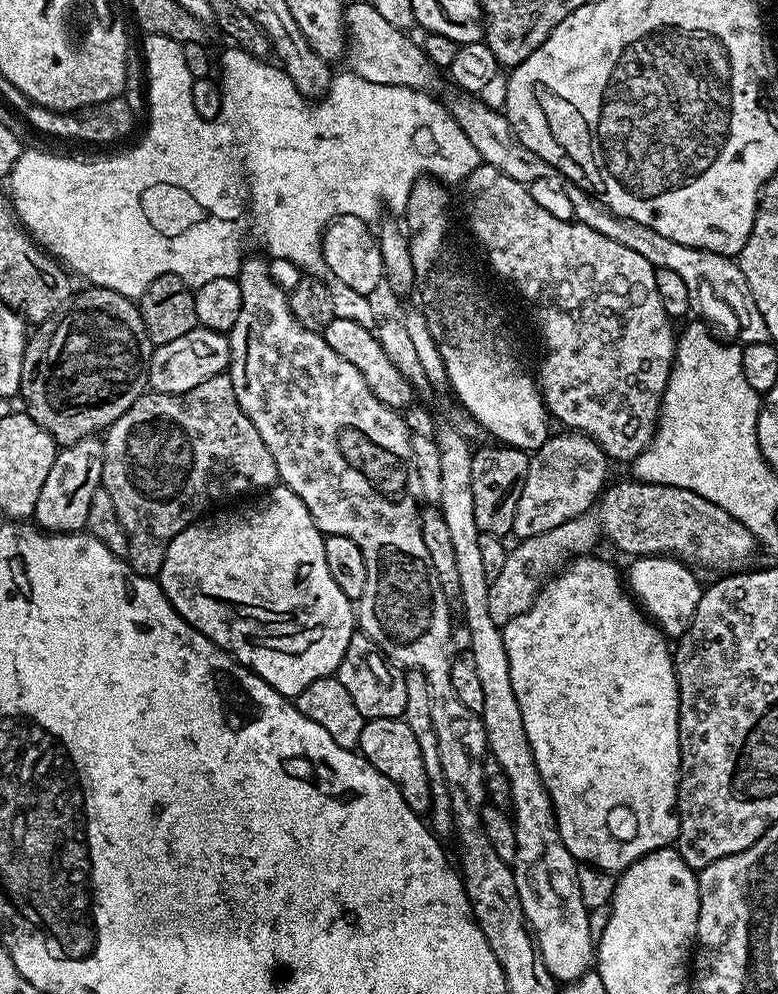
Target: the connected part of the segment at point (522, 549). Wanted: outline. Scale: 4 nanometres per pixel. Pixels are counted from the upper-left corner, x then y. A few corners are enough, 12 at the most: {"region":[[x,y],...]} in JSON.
{"region":[[635,478],[519,541],[491,577],[490,618],[530,610],[600,539],[632,558],[732,570],[756,537],[714,502]]}

